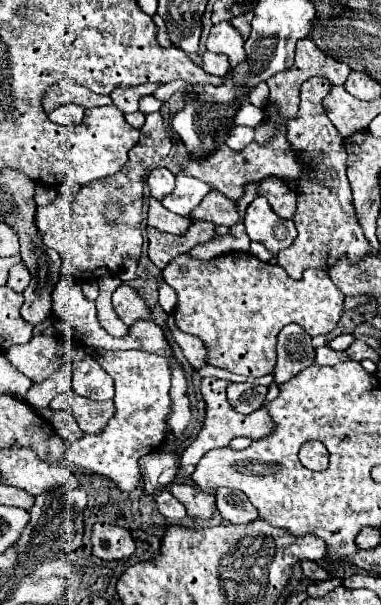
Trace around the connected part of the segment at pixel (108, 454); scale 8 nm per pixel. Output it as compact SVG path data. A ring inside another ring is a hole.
M83 348L107 374L115 380L115 414L107 422L101 434L83 434L75 442L67 444L65 460L77 468L87 468L101 474L117 484L119 490L131 492L141 482L139 458L153 452L165 438L165 418L171 414L171 366L173 358L145 354L137 350L105 350L105 348Z

